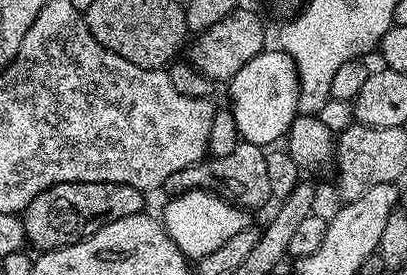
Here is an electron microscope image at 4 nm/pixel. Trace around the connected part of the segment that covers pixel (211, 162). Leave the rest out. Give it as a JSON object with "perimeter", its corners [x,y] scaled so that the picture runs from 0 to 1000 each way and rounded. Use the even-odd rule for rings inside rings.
{"perimeter":[[[592,516],[568,560],[504,575],[472,611],[437,618],[437,633],[418,633],[418,647],[408,647],[398,673],[400,695],[413,695],[423,713],[445,713],[450,698],[499,684],[504,698],[526,698],[548,727],[563,727],[568,742],[595,760],[639,756],[656,727],[671,724],[649,556],[651,542],[641,527]]]}

